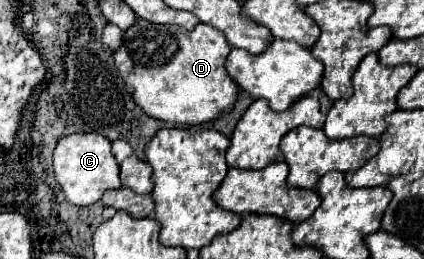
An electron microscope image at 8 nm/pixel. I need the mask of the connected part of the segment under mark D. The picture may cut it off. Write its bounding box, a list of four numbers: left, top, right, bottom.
[114,19,238,125]

